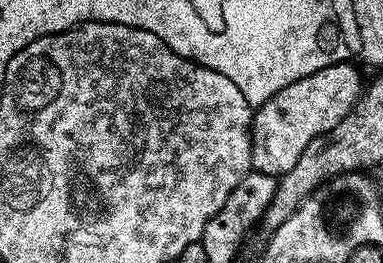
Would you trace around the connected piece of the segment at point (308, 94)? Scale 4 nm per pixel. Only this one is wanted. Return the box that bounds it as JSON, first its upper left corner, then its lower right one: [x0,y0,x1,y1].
[251,63,363,178]

